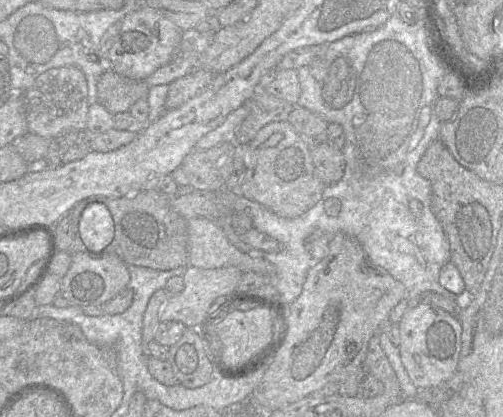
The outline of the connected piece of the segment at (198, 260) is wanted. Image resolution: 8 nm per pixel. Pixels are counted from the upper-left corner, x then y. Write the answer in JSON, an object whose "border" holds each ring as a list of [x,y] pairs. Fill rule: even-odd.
{"border":[[[203,217],[187,220],[187,236],[189,265],[202,269],[235,266],[243,272],[255,272],[266,277],[275,275],[275,266],[263,257],[263,252],[251,247],[250,251],[242,252],[229,242],[225,233],[215,221]]]}

